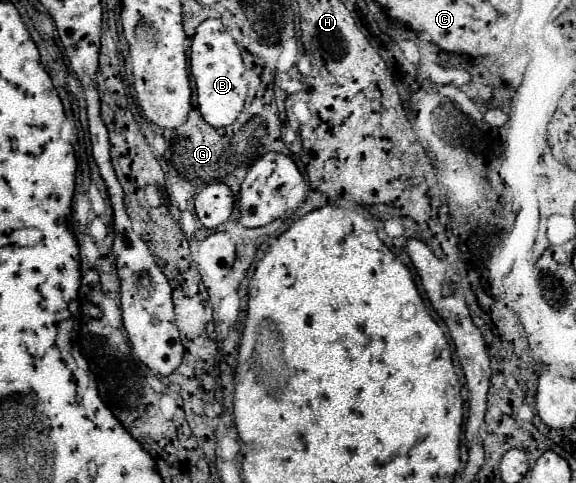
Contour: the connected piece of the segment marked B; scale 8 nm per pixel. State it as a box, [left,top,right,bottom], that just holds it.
[190,18,248,128]

